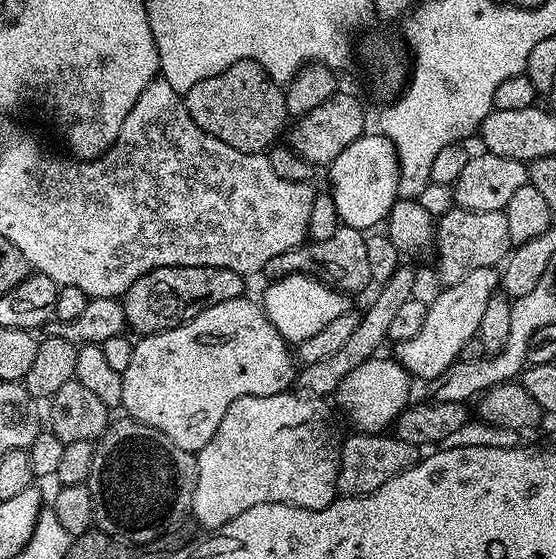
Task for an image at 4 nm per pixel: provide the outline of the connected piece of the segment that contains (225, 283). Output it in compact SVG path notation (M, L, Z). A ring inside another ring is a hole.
M166 266L147 272L130 285L122 297L126 325L136 334L170 330L202 314L202 310L218 306L218 302L241 299L245 295L244 280L239 272L210 266Z

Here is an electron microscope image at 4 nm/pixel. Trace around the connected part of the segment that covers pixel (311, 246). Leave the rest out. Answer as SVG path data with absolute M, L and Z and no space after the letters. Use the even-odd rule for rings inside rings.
M341 226L331 238L305 242L292 252L278 254L278 258L270 258L270 262L266 262L262 269L263 275L268 275L272 280L281 280L283 276L303 272L305 276L314 276L323 284L329 284L331 288L342 293L360 292L367 284L373 283L364 237L365 233L361 229Z

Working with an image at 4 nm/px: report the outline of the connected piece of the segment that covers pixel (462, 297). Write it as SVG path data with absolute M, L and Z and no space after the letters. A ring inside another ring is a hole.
M495 267L472 270L457 284L441 287L441 292L428 304L426 322L422 325L422 330L418 330L418 334L414 334L414 338L406 338L395 345L394 359L404 367L410 377L417 381L420 379L424 382L431 382L434 378L438 378L438 374L442 374L442 370L446 370L460 359L466 342L477 339L482 326L482 314L486 314L486 302L490 302L490 298L497 295L500 287L501 273Z

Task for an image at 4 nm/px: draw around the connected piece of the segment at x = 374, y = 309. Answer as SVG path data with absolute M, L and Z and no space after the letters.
M402 262L394 270L394 274L390 274L388 281L379 285L378 291L380 293L373 298L372 305L366 310L363 309L358 327L355 328L354 334L350 334L350 342L346 342L346 346L342 346L342 350L330 354L330 358L322 358L322 362L305 364L299 369L294 384L301 393L321 398L331 397L352 370L357 369L358 366L381 351L379 348L386 344L392 319L396 317L402 302L410 302L417 295L415 270L408 265L408 262Z

